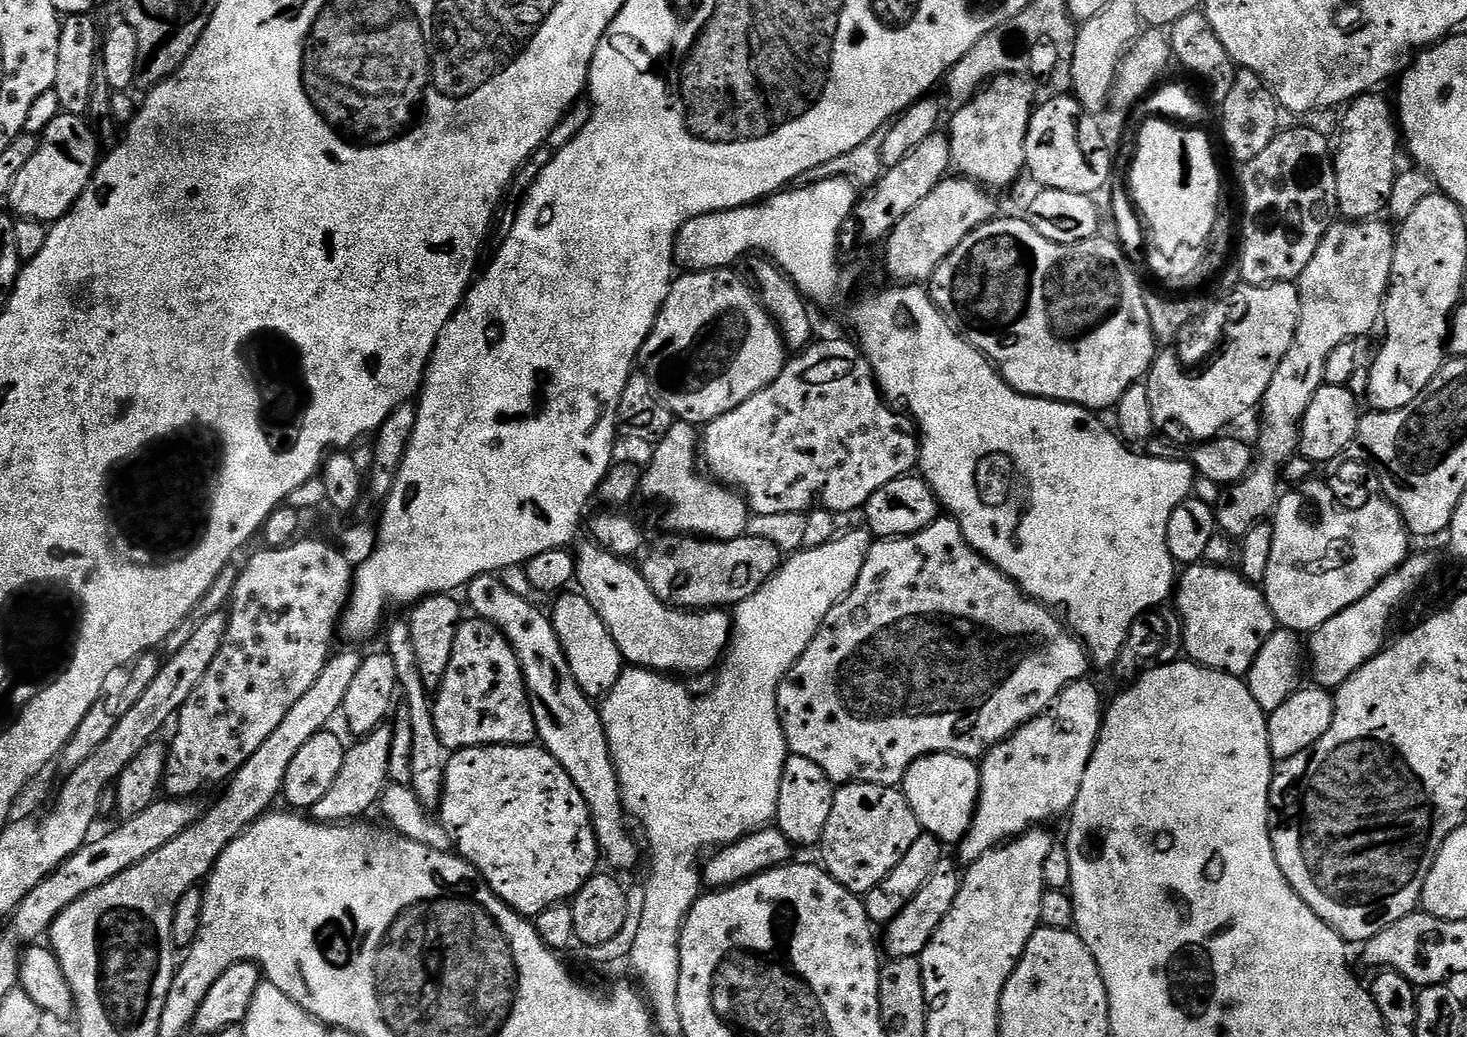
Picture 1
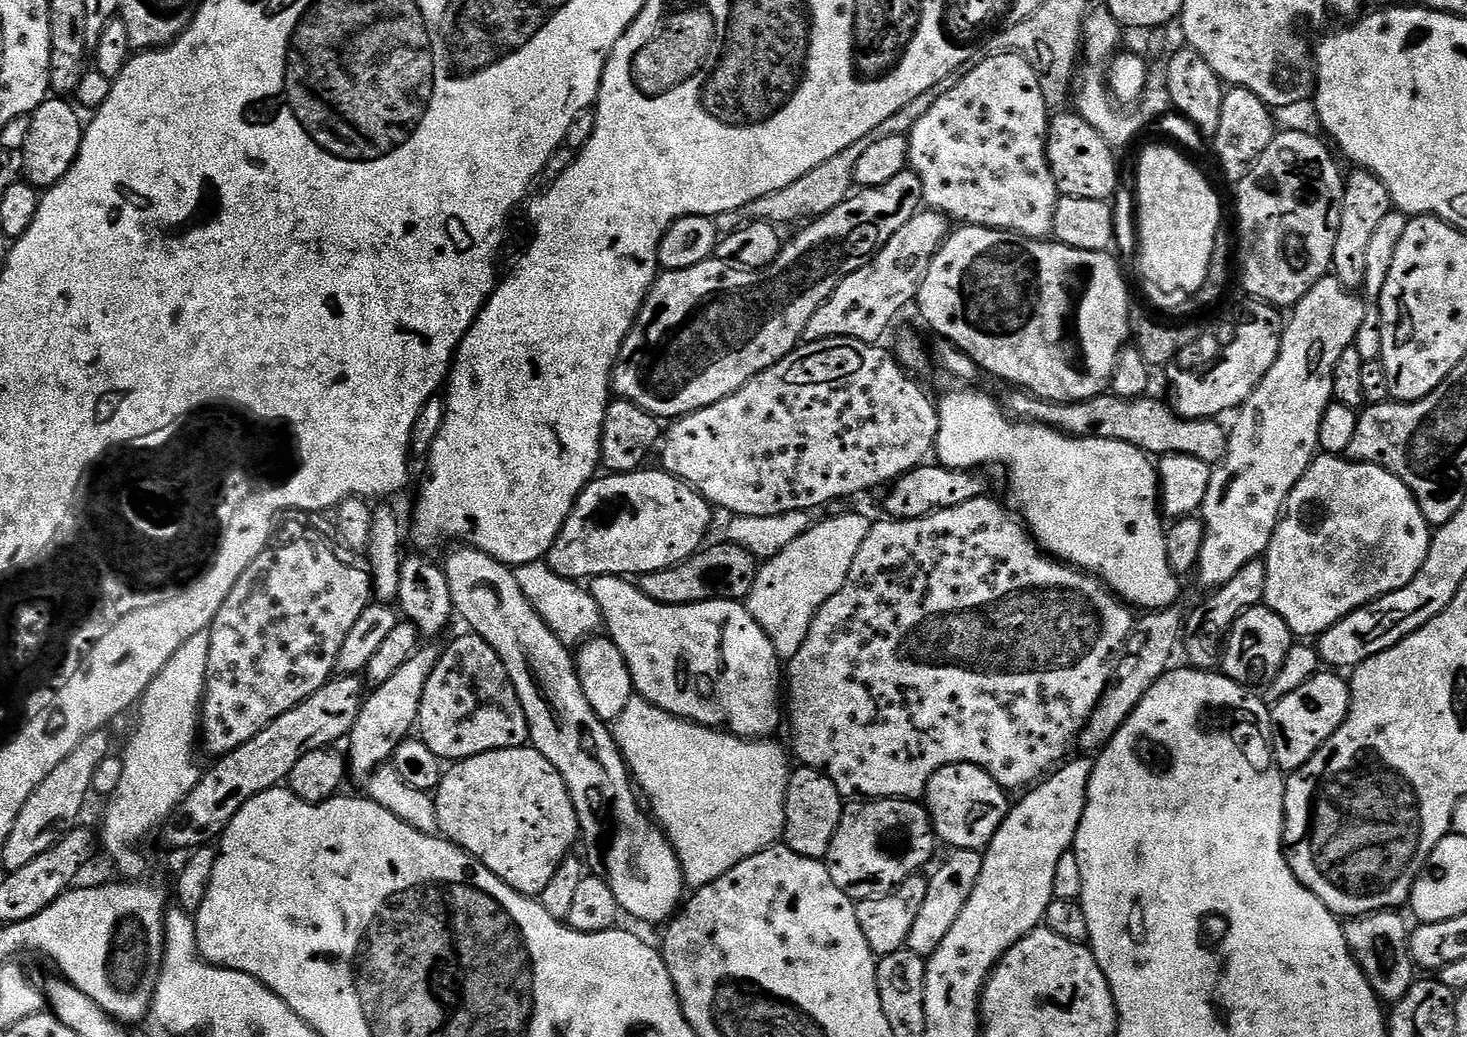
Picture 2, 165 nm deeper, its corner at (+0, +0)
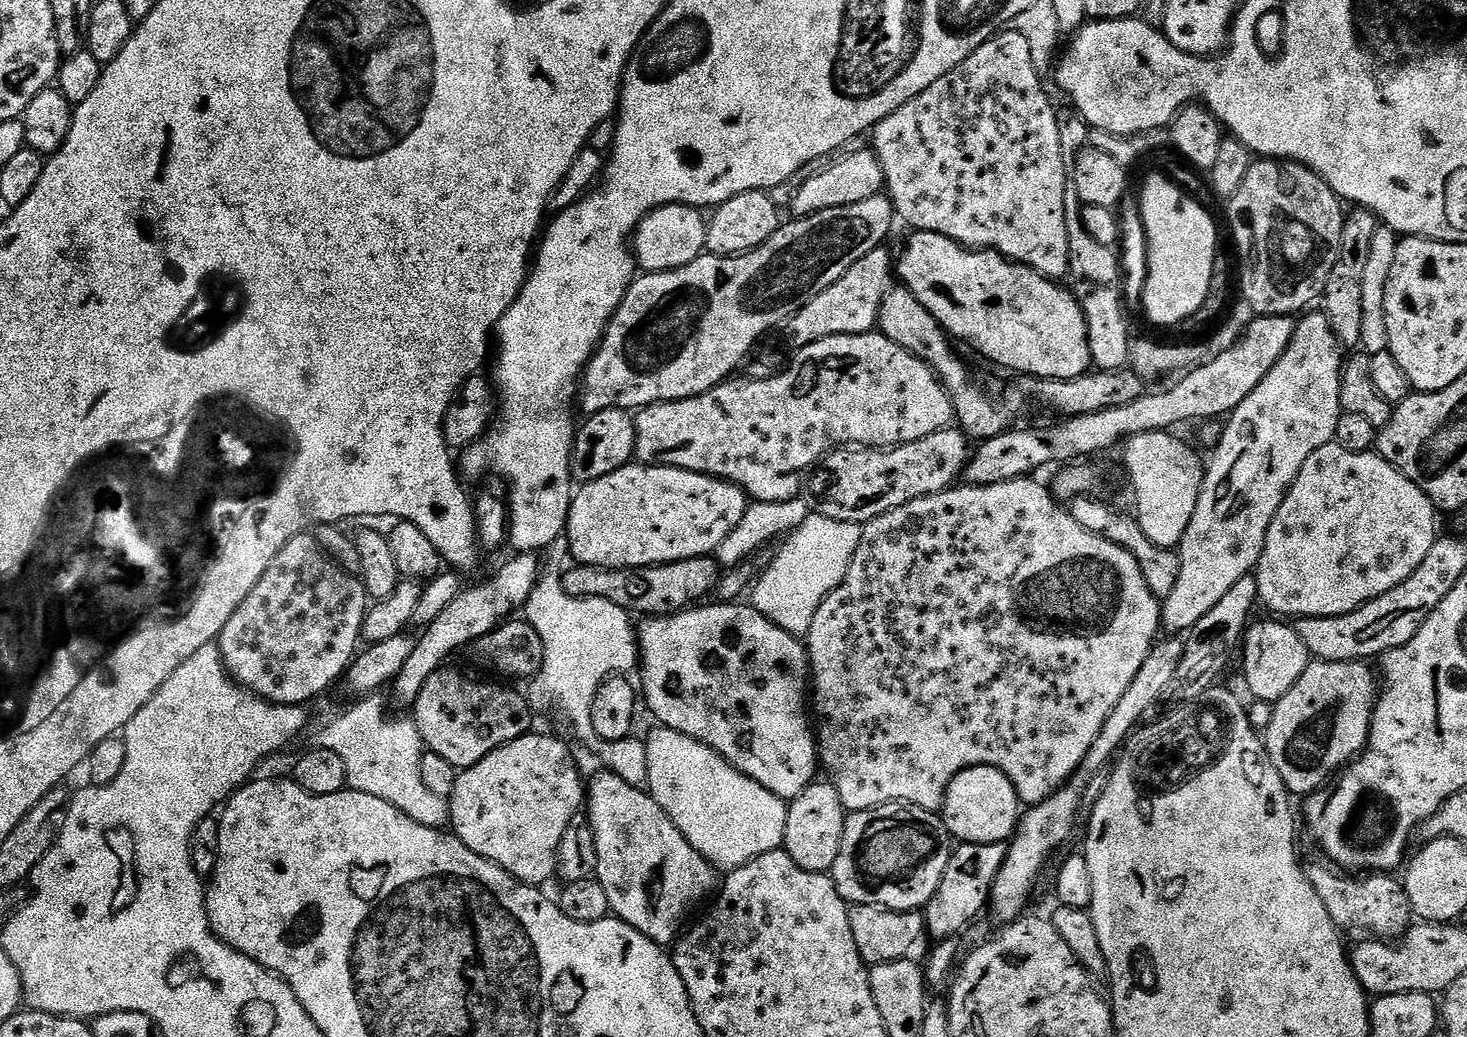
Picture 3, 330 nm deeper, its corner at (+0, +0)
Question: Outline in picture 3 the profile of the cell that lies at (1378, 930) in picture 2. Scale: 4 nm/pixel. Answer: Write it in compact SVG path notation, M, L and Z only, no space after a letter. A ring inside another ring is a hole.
M1309 867L1308 881L1310 886L1314 886L1318 898L1322 898L1322 906L1326 906L1326 914L1330 914L1337 929L1345 933L1364 932L1360 934L1389 942L1395 941L1408 931L1413 923L1414 913L1403 883L1397 877L1395 880L1395 875L1364 874L1359 878L1353 878L1351 875L1328 868Z

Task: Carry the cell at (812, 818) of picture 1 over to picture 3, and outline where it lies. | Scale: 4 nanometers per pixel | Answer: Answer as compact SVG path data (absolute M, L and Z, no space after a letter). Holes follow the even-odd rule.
M814 782L802 790L798 798L791 800L786 811L788 817L783 851L788 852L802 870L831 873L842 846L846 819L846 809L842 806L842 798L838 798L838 790L834 790L834 786L827 782Z

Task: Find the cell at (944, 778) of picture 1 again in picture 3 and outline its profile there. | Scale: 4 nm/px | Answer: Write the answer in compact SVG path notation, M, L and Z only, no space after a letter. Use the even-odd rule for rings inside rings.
M963 768L948 783L942 819L948 828L948 835L957 841L965 844L1003 844L1011 841L1021 815L1022 805L1016 788L1010 778L996 768Z

